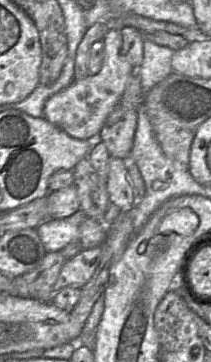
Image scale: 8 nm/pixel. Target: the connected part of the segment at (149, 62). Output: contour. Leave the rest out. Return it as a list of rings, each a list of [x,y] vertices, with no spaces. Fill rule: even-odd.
[[[144,40],[143,61],[137,69],[143,95],[173,72],[171,66],[173,54],[174,50],[171,48]]]

